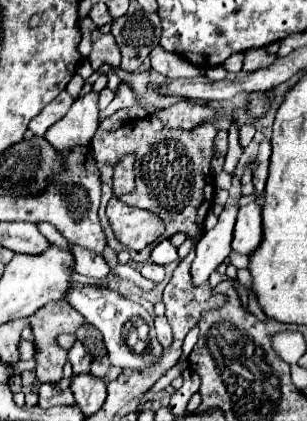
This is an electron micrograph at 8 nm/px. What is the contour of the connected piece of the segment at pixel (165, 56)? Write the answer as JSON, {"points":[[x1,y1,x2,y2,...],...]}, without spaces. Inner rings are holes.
{"points":[[156,46,150,54,152,60,152,68,160,74,164,74,166,78,188,78,188,76,200,76,206,70,188,64,184,58,180,58,178,54,166,52,160,46]]}

